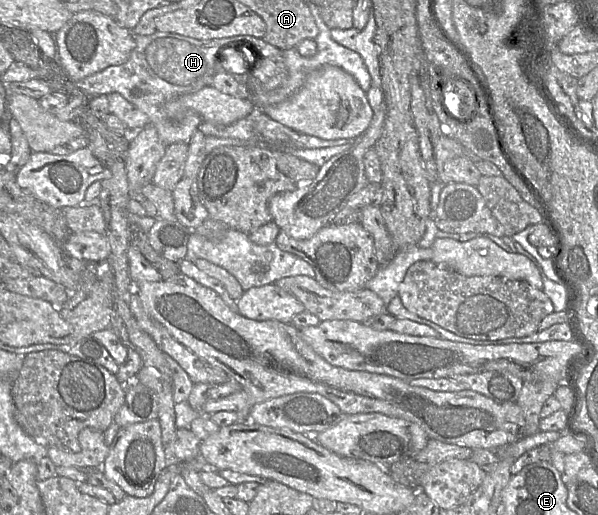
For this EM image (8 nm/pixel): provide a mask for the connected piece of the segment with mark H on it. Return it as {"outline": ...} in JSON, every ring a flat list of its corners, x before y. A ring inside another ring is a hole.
{"outline":[[156,31,151,35,133,34,136,47,127,62,108,66,102,71,75,82,75,84,88,97,108,95,113,92,121,94,148,116,149,123,157,129,158,136,164,145,189,144,203,119,197,112,188,111,181,121,174,122,167,117,164,105,176,97,195,93,210,86,218,69,220,51,226,46,239,46,240,37,244,36,200,40,161,31],[133,89,139,89,143,94,138,97,134,96]]}

